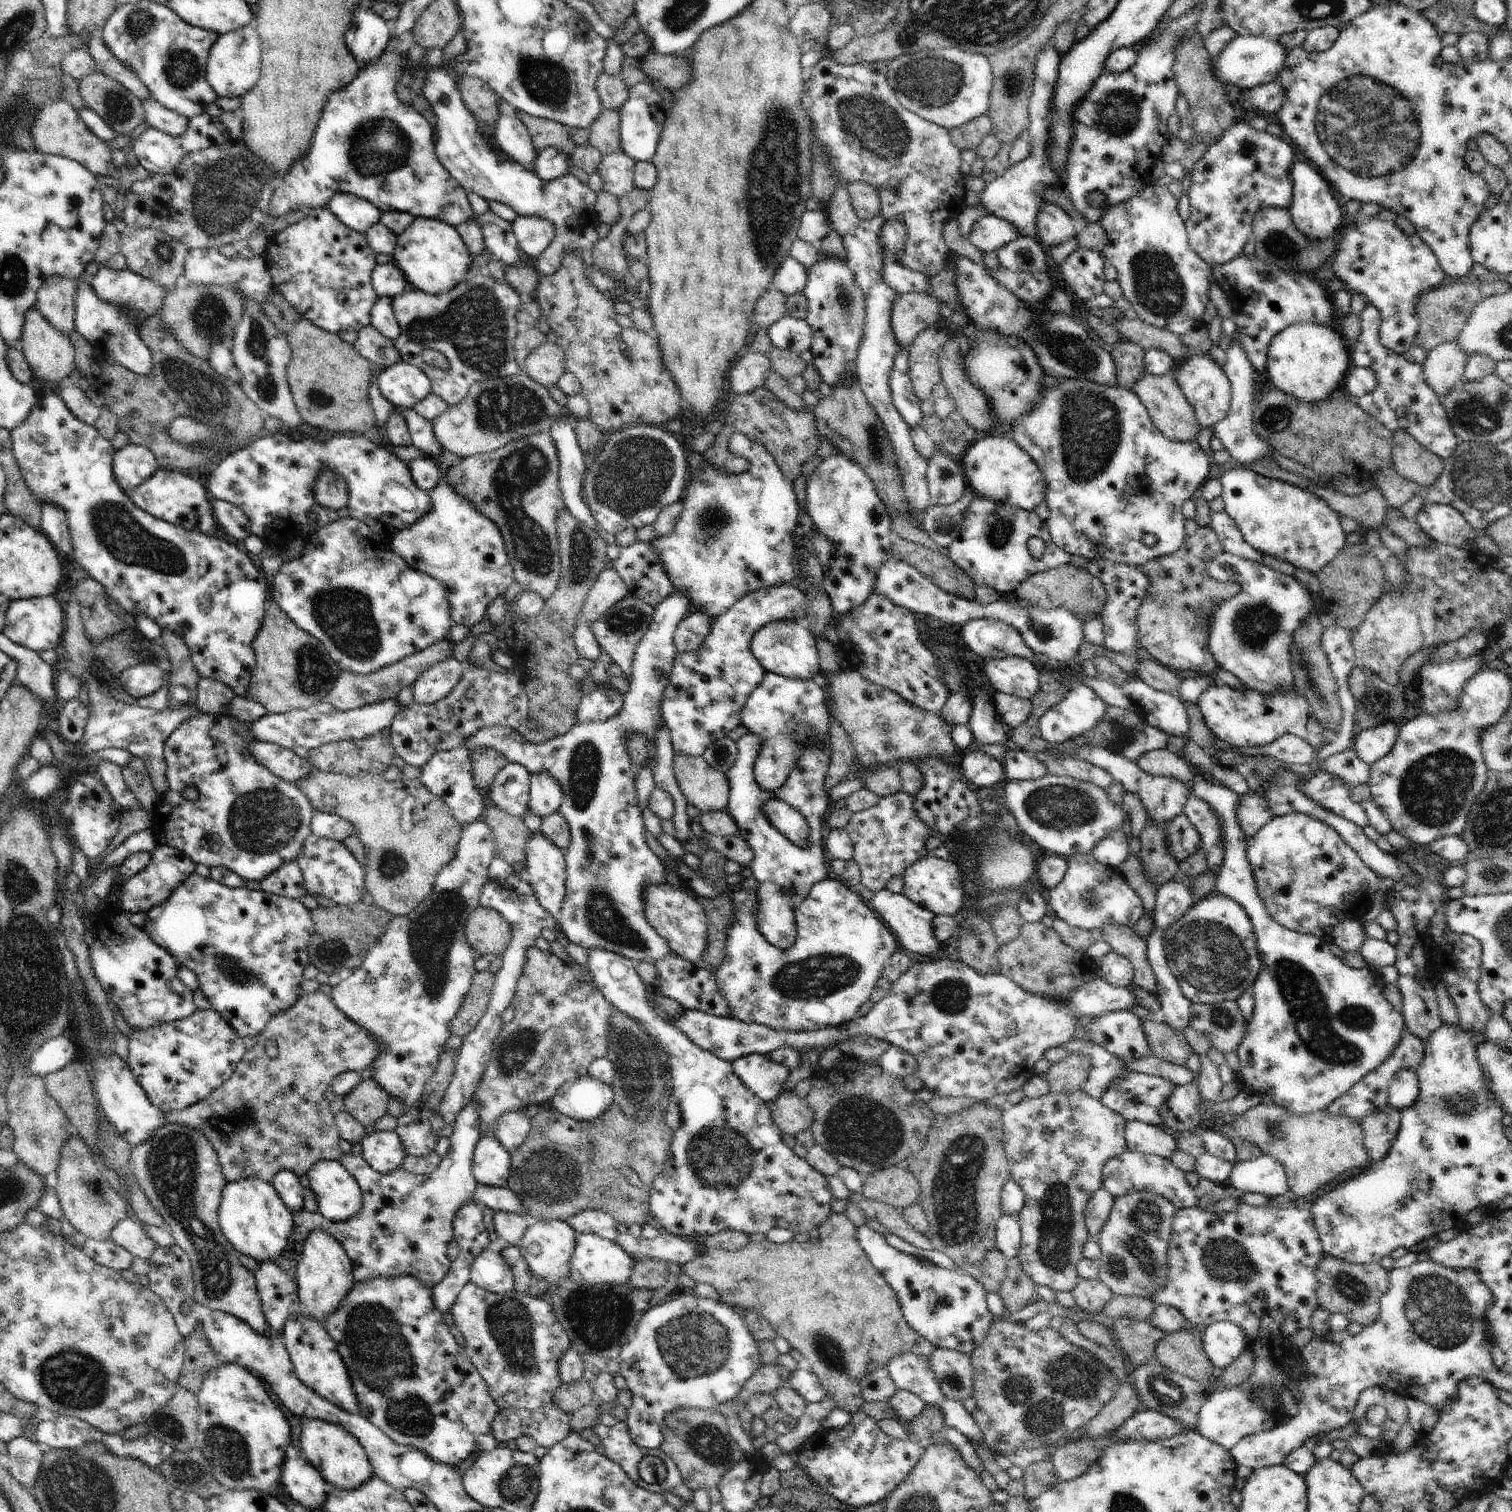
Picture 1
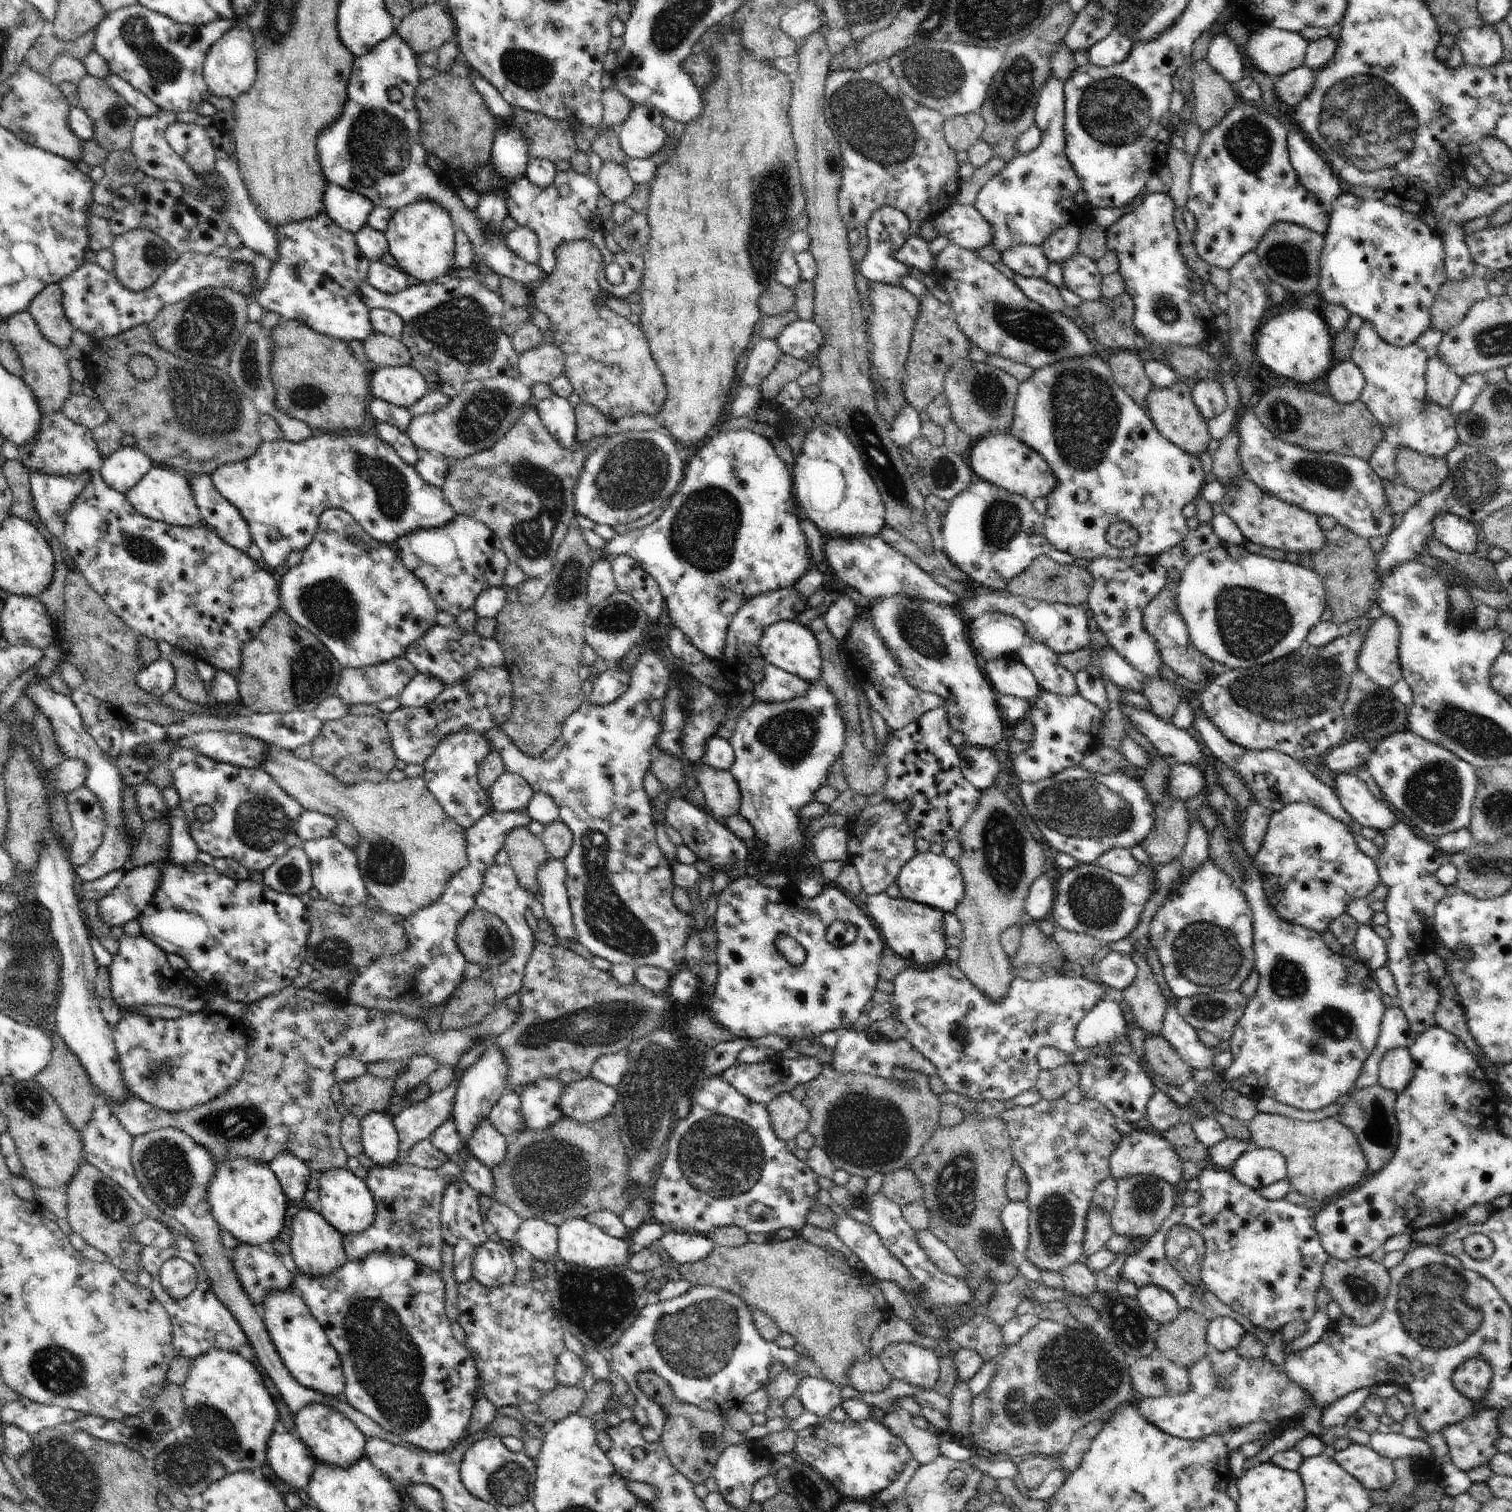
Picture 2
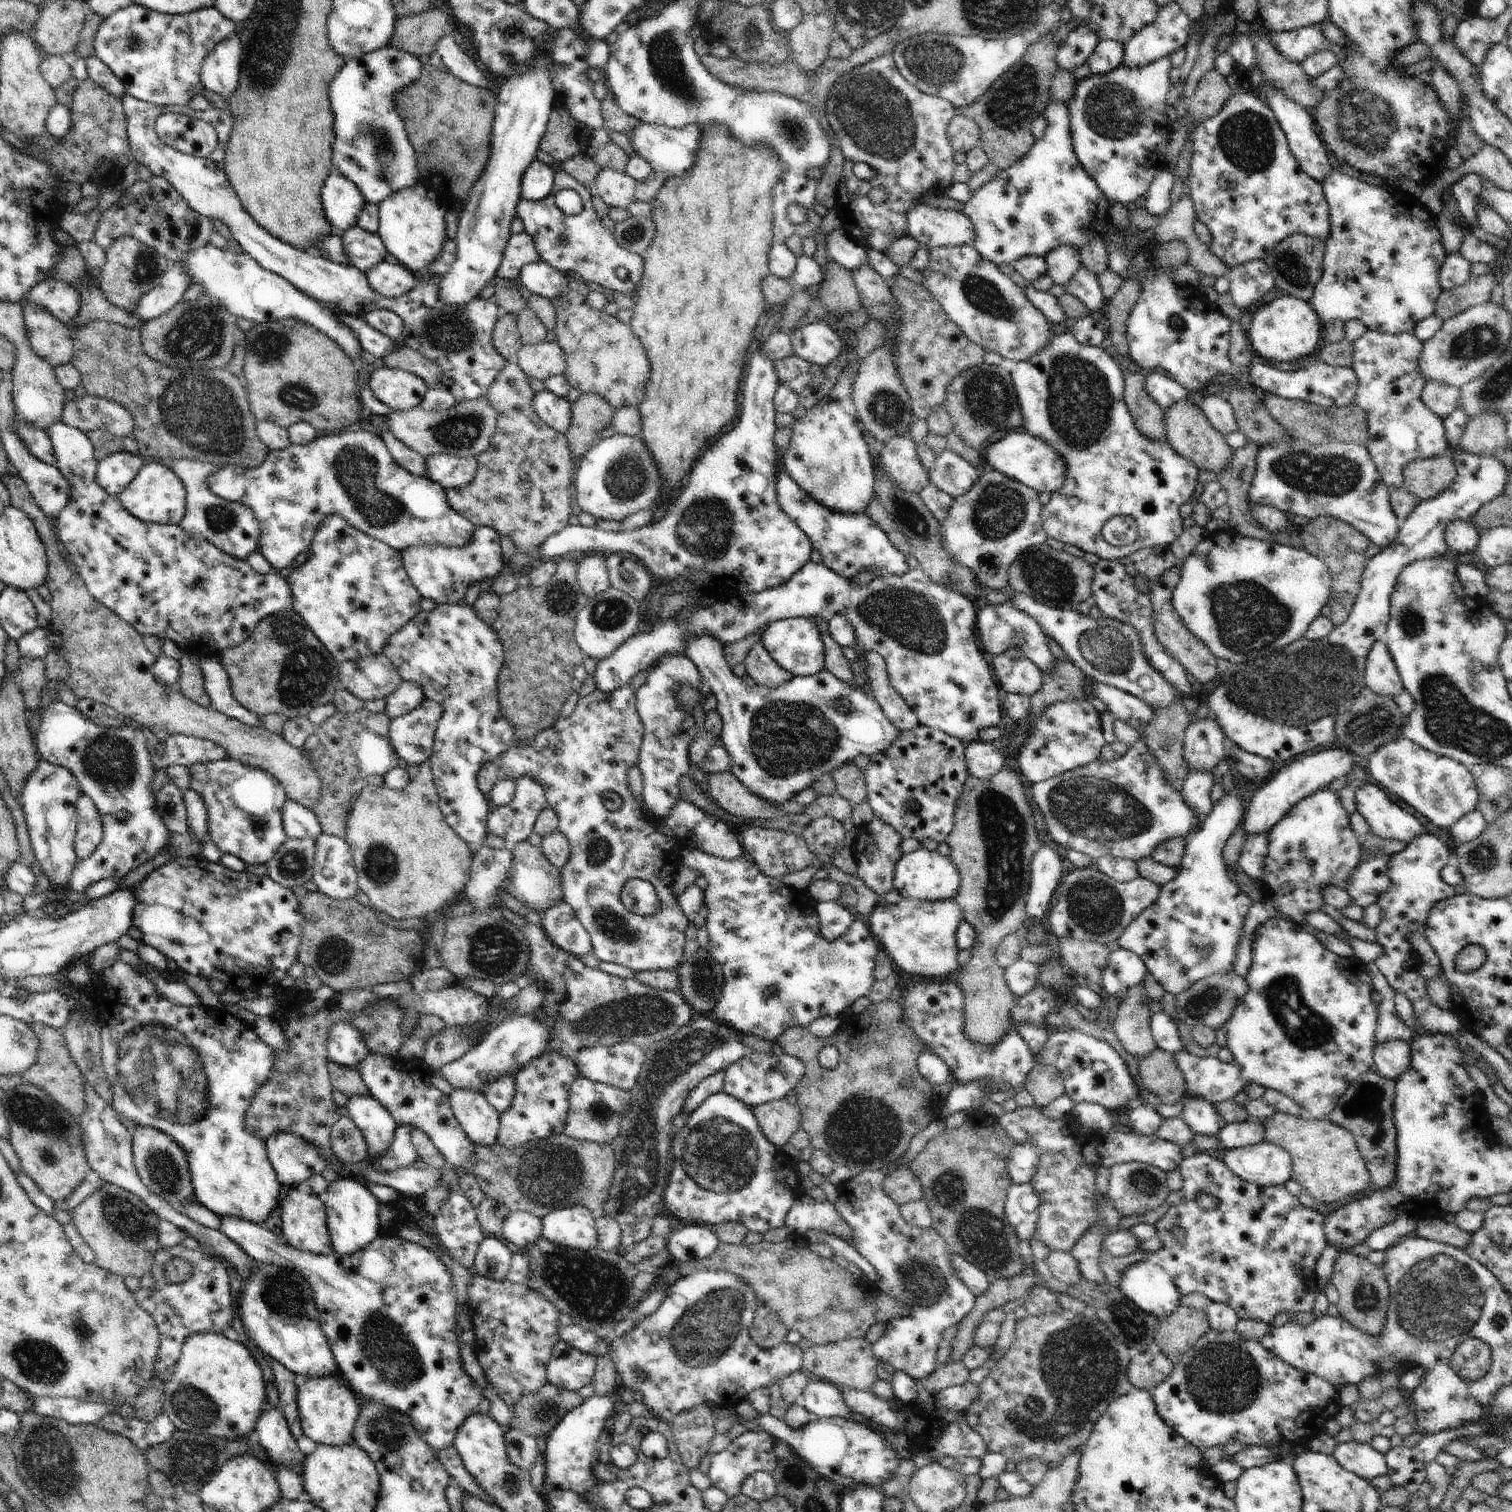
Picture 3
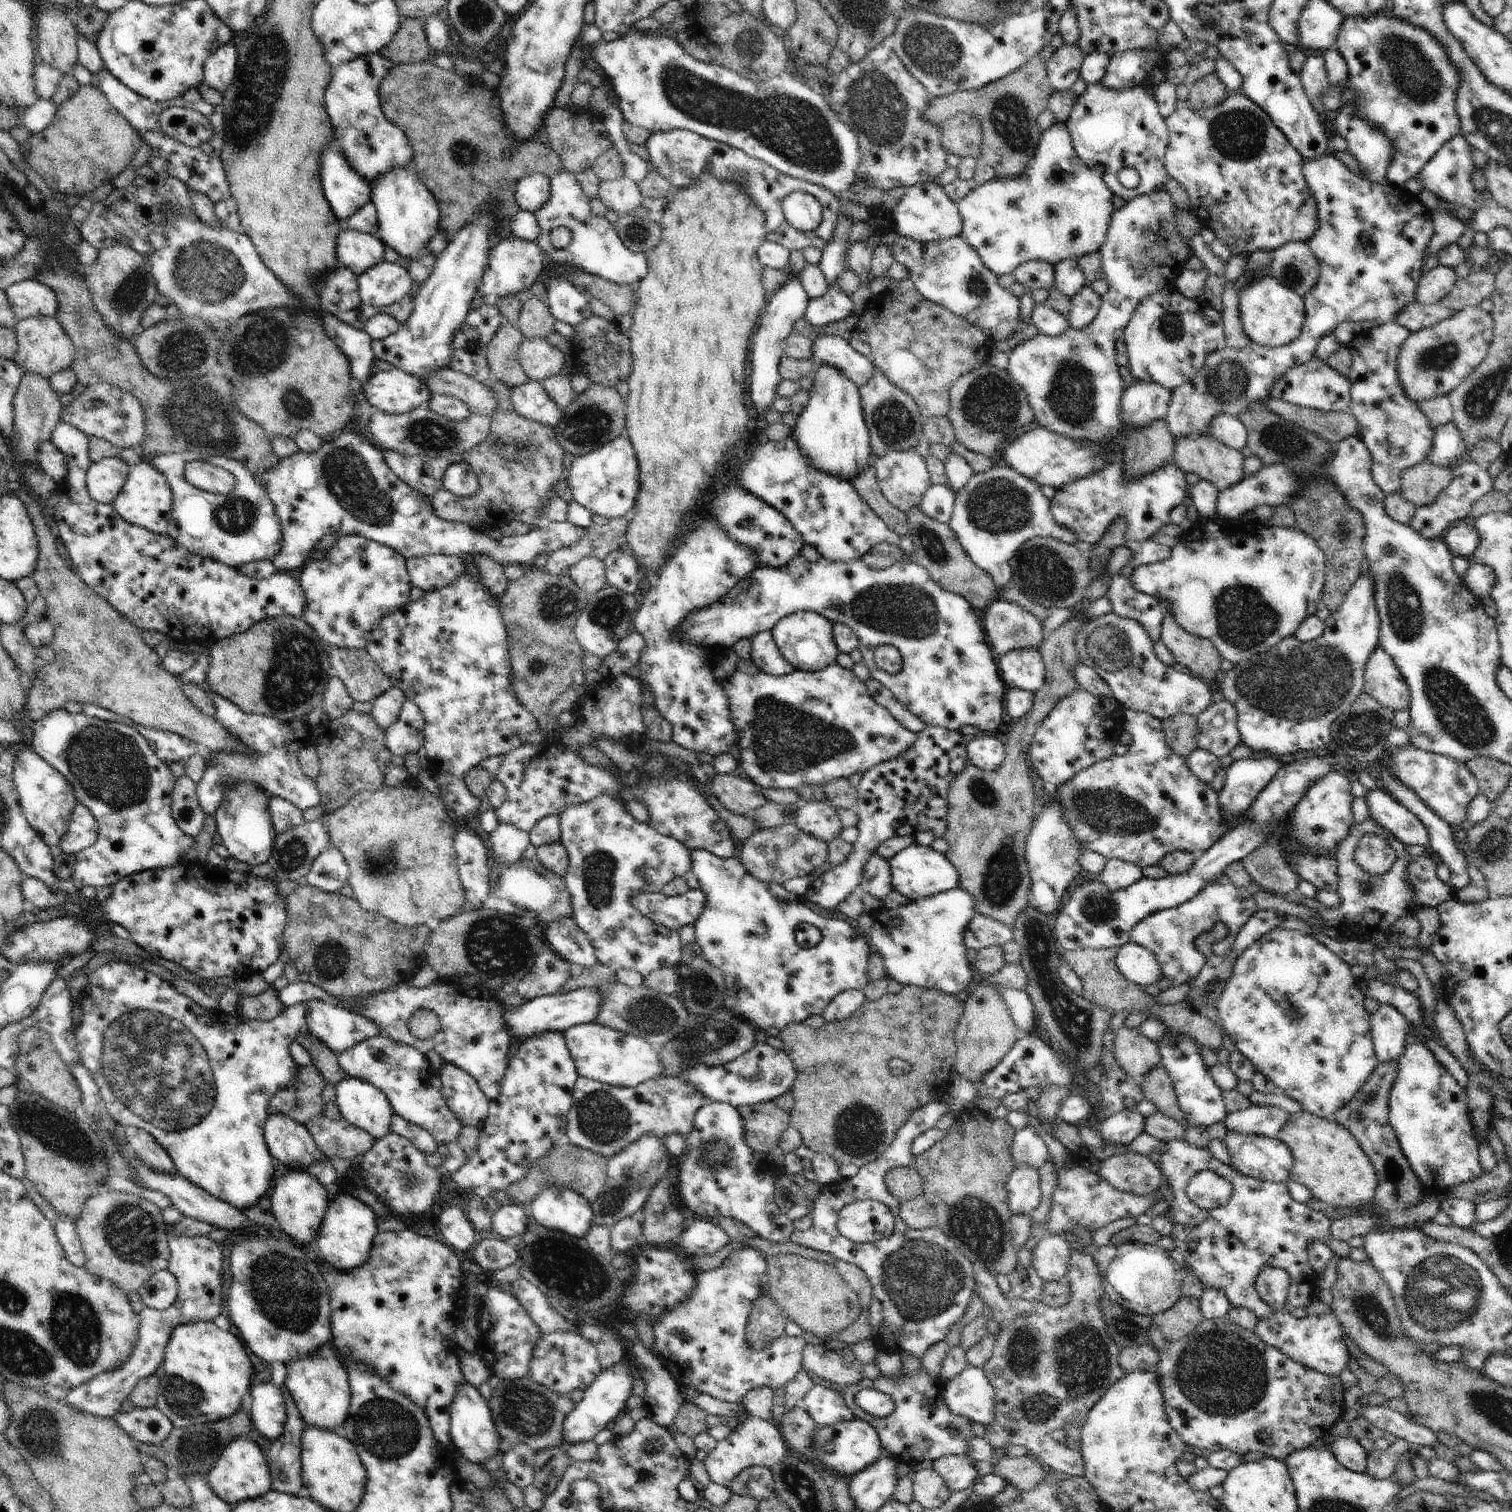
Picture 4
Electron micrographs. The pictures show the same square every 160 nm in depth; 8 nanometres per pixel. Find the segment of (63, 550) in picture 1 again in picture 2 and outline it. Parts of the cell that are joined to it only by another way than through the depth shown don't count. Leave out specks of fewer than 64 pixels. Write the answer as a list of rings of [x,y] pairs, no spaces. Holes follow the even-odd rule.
[[[30,473],[31,491],[40,520],[56,539],[62,540],[65,518],[74,498],[86,486],[89,475],[57,477],[42,473]]]

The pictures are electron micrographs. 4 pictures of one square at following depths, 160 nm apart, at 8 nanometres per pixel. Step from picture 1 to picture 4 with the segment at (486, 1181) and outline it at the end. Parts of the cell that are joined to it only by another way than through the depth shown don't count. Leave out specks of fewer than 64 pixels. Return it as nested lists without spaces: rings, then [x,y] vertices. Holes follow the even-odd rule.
[[[444,1062],[440,1073],[441,1093],[448,1108],[464,1127],[478,1130],[489,1117],[489,1101],[479,1084],[463,1068]]]

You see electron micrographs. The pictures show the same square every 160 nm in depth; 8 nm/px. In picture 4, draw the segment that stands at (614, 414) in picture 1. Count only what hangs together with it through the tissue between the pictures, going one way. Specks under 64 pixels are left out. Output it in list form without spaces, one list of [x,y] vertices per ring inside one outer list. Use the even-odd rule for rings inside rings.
[[[594,313],[580,324],[574,325],[575,335],[567,336],[574,346],[575,371],[580,371],[590,379],[591,385],[601,384],[614,387],[622,378],[628,378],[632,372],[632,354],[630,340],[622,333],[615,320],[606,320]]]

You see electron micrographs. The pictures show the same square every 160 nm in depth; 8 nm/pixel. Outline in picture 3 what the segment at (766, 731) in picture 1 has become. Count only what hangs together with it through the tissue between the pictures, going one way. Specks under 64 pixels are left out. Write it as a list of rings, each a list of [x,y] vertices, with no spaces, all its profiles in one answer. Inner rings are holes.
[[[755,642],[748,656],[743,661],[746,665],[747,674],[752,677],[756,684],[776,688],[780,684],[786,684],[792,680],[793,675],[778,666],[766,652],[762,642]]]

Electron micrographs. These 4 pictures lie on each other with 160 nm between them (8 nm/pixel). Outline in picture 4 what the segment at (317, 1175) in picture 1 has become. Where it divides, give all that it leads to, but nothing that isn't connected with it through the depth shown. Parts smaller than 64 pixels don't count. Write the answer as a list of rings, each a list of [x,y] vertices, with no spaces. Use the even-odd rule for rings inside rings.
[[[338,1192],[329,1201],[316,1240],[318,1248],[324,1256],[323,1260],[329,1262],[338,1272],[364,1264],[370,1254],[372,1241],[379,1227],[377,1217],[369,1205],[351,1195],[350,1192]]]

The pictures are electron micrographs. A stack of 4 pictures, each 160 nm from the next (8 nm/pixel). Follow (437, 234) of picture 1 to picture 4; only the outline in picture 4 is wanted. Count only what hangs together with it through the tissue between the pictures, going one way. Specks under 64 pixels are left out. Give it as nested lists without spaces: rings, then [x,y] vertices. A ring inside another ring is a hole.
[[[414,162],[381,176],[371,190],[370,201],[377,210],[379,239],[399,254],[401,262],[408,263],[427,252],[430,240],[439,232],[441,214],[438,201],[416,174]]]

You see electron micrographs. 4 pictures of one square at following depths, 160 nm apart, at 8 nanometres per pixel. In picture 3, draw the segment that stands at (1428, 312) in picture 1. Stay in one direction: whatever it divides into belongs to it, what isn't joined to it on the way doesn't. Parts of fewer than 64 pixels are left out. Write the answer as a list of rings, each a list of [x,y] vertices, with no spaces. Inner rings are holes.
[[[1492,271],[1478,277],[1470,276],[1464,284],[1454,288],[1442,289],[1435,304],[1435,314],[1445,321],[1470,307],[1486,304],[1497,283],[1497,274]]]

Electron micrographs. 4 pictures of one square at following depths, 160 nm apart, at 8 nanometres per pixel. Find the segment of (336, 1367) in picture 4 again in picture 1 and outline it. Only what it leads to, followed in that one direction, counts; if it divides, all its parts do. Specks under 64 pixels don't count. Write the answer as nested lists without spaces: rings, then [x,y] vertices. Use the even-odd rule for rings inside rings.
[[[305,1417],[302,1418],[302,1424],[299,1450],[335,1489],[353,1491],[375,1476],[364,1447],[340,1425]]]

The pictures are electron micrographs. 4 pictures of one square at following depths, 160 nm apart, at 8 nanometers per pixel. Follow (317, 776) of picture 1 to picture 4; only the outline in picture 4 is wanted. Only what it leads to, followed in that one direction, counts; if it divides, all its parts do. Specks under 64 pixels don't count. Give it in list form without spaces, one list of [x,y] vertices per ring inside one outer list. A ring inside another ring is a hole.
[[[20,488],[16,496],[25,504],[26,510],[33,522],[33,527],[39,542],[39,557],[36,570],[32,574],[34,582],[41,590],[46,600],[46,618],[53,626],[53,639],[49,644],[56,658],[45,667],[38,670],[33,685],[27,693],[25,716],[29,723],[35,723],[43,716],[55,710],[65,708],[69,702],[99,704],[112,712],[133,720],[136,724],[161,731],[170,731],[188,738],[194,742],[208,746],[215,753],[230,753],[256,757],[257,752],[235,737],[215,716],[204,714],[195,707],[182,692],[181,680],[178,676],[166,672],[163,660],[146,644],[142,632],[136,628],[123,614],[120,614],[107,600],[96,594],[82,579],[78,572],[72,572],[64,566],[64,560],[56,554],[56,536],[44,518],[40,504],[24,488]],[[414,781],[396,788],[382,785],[378,791],[360,791],[348,804],[345,804],[342,808],[328,816],[326,827],[329,830],[330,842],[340,850],[348,863],[350,873],[349,885],[354,893],[354,898],[362,905],[362,908],[377,912],[402,926],[413,927],[424,925],[428,918],[448,919],[454,916],[459,908],[466,903],[464,887],[459,877],[458,859],[453,847],[453,840],[456,834],[455,822],[445,811],[443,800],[440,797],[434,796],[422,783]]]

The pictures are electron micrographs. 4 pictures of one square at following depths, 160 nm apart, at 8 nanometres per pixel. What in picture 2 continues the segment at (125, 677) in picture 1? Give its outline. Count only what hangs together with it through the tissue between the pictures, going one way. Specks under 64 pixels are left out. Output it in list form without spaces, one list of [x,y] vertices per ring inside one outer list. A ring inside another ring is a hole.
[[[162,656],[162,658],[146,665],[136,675],[135,681],[138,688],[160,698],[173,688],[175,670],[167,656]]]

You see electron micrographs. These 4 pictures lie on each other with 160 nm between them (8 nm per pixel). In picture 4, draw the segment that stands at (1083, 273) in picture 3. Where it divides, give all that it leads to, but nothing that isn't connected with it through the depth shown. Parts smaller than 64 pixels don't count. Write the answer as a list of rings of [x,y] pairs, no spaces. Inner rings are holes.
[[[1082,285],[1078,292],[1071,298],[1072,308],[1068,316],[1069,326],[1082,330],[1088,326],[1098,314],[1102,297],[1090,285]]]

